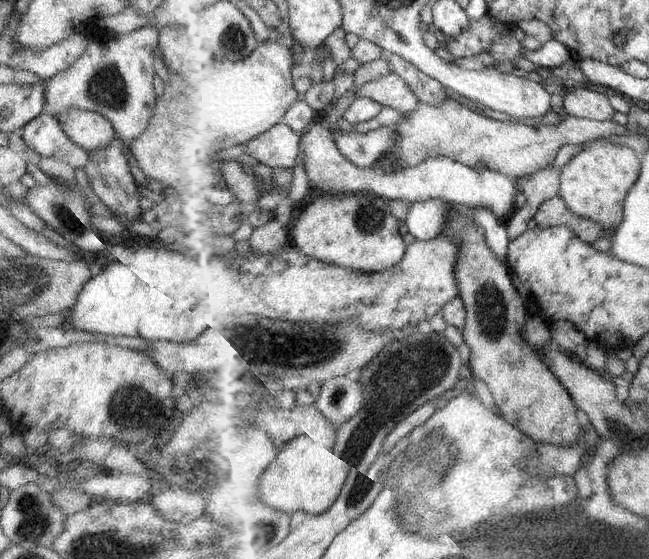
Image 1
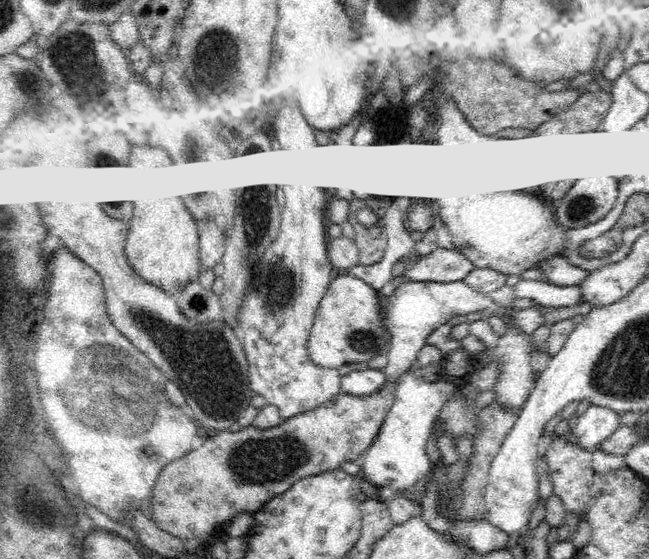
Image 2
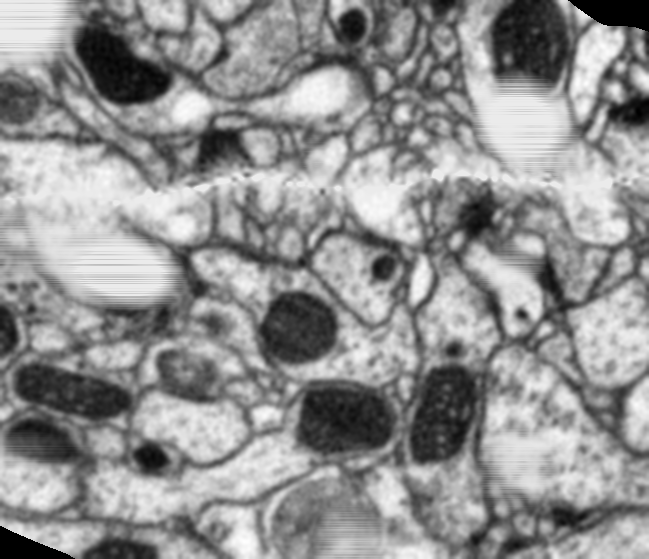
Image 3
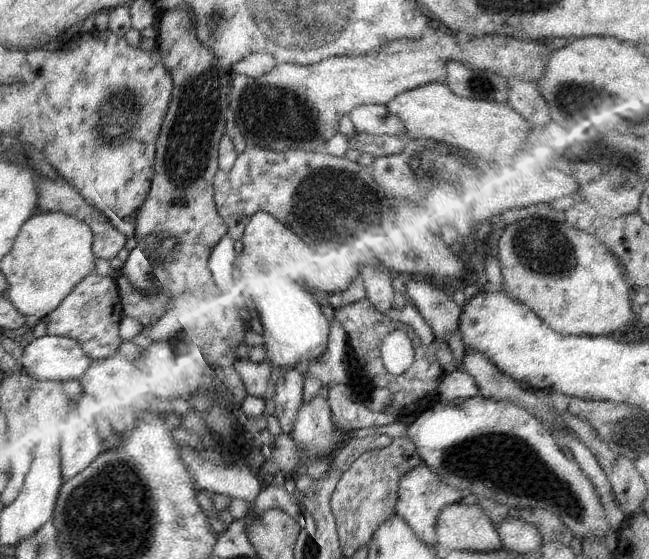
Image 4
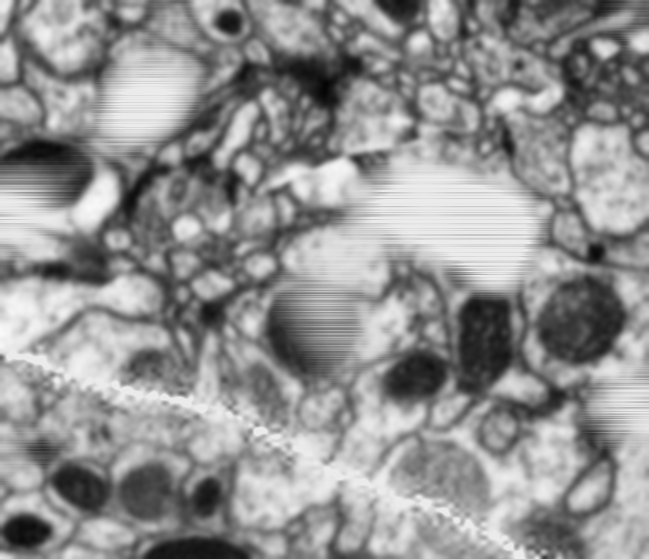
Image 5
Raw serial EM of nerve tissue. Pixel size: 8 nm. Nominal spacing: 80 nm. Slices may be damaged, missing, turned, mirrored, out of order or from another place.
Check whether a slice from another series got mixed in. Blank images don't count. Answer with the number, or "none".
none

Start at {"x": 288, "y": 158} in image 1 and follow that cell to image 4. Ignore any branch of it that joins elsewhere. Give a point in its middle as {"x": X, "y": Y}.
{"x": 331, "y": 366}

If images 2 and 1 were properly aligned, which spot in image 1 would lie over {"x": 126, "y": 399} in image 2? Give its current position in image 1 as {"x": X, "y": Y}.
{"x": 425, "y": 465}

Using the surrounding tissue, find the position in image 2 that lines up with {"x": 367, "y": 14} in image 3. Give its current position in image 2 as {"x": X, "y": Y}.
{"x": 600, "y": 209}

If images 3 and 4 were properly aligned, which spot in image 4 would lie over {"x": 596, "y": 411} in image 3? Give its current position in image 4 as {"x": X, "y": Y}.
{"x": 75, "y": 187}

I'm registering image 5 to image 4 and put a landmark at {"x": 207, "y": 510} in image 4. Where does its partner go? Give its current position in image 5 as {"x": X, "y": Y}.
{"x": 345, "y": 21}

